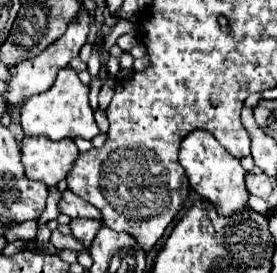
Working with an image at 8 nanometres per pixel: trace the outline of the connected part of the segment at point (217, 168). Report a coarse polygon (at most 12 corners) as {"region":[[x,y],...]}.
{"region":[[207,131],[179,151],[189,185],[219,215],[247,207],[247,171]]}

